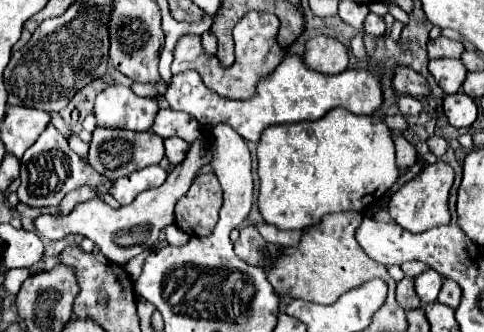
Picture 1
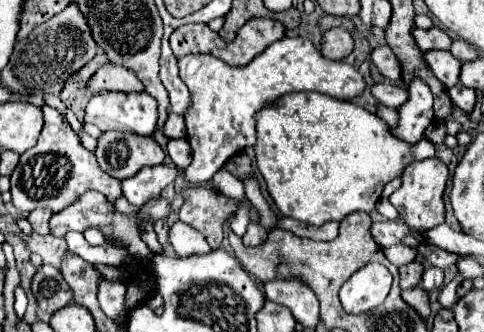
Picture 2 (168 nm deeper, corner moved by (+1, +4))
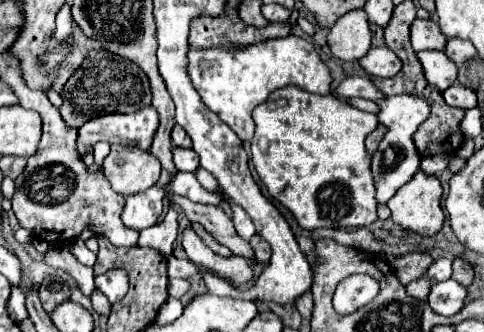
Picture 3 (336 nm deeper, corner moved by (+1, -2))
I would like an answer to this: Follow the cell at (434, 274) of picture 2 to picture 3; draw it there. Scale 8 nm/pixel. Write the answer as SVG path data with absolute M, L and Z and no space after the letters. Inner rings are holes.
M442 257L438 261L434 261L426 273L426 277L432 281L432 283L438 283L438 281L446 281L448 277L452 275L452 261L448 257Z

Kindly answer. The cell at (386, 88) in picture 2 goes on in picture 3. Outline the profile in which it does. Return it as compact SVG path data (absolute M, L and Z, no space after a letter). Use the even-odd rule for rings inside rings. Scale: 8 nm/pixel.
M346 77L338 87L336 93L340 97L352 99L352 97L362 97L368 101L380 101L386 95L368 79L368 77Z

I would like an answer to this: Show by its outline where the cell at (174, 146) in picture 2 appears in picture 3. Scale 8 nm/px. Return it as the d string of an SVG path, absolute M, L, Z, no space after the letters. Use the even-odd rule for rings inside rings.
M174 147L174 165L178 171L196 171L198 169L198 155L192 149L182 149L182 147Z

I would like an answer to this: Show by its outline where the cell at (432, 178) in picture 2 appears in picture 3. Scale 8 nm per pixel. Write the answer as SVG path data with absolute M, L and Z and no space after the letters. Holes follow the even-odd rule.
M422 169L388 201L394 223L410 229L422 237L436 235L444 223L440 207L442 185L434 175Z

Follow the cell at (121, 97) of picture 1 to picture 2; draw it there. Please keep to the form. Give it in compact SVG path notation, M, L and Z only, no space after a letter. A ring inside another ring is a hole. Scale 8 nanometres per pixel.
M100 93L88 101L84 121L96 125L100 131L126 131L150 137L156 131L158 121L156 99L148 93Z

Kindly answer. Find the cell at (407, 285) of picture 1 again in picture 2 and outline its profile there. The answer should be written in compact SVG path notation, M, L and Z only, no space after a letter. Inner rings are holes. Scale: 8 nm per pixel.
M418 261L402 265L400 267L400 287L402 289L416 287L420 283L420 279L422 279L422 273L424 273L424 265L418 263Z

